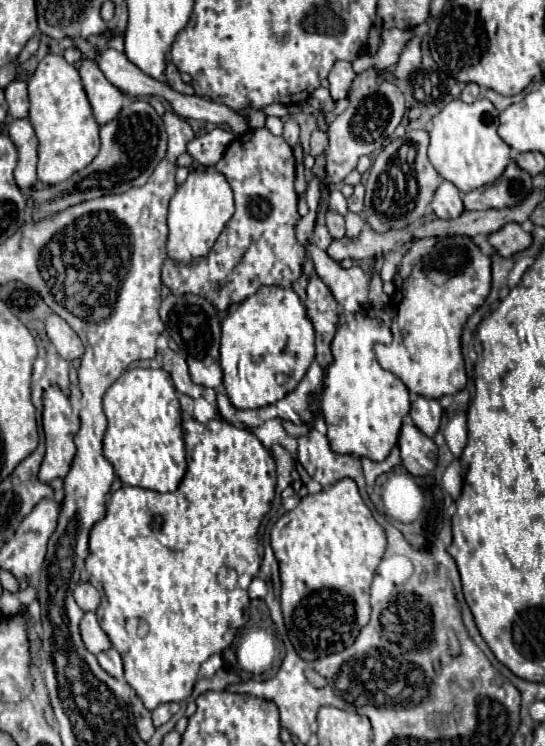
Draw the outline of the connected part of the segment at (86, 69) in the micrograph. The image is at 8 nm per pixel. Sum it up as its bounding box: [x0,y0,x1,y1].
[80,59,122,125]

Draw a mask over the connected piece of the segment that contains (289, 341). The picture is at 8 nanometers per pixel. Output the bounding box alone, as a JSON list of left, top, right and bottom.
[220,287,314,409]

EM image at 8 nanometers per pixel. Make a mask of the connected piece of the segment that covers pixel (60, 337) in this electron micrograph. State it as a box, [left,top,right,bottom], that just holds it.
[46,315,84,361]

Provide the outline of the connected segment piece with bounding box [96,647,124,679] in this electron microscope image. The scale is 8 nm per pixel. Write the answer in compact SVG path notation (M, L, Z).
M110 647L108 651L102 651L100 655L96 655L98 657L98 663L100 663L100 667L106 671L106 673L110 673L112 677L116 677L116 679L120 679L122 677L122 659L120 659L120 653L114 649L114 647Z

